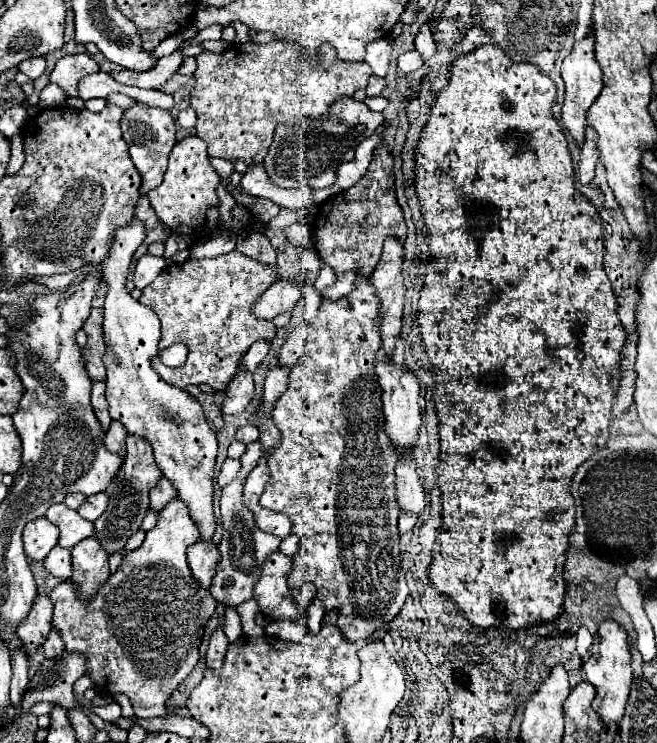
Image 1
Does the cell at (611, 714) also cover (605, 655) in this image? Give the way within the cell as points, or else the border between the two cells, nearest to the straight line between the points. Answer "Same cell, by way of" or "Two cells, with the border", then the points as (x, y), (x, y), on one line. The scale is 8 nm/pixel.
Same cell, by way of (612, 712), (615, 675)

